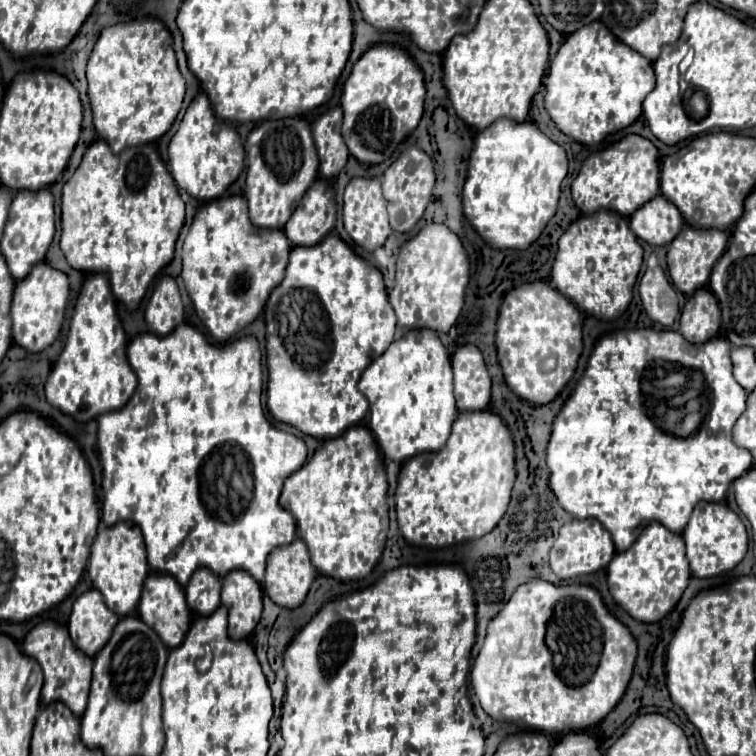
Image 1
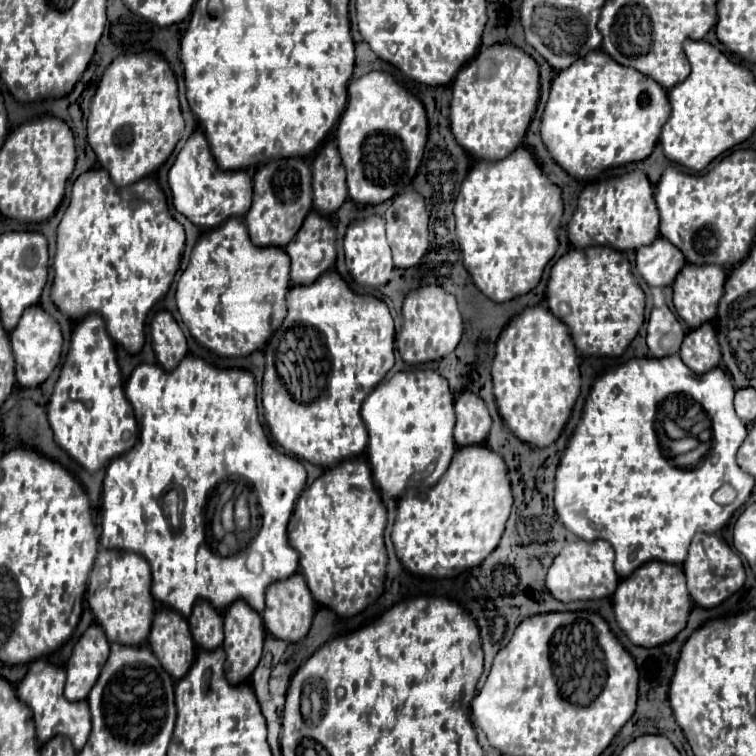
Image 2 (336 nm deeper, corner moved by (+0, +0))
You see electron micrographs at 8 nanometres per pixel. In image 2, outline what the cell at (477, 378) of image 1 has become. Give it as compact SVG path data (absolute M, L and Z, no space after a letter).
M460 393L454 401L456 427L454 441L458 447L482 445L490 431L490 413L486 403L474 393Z

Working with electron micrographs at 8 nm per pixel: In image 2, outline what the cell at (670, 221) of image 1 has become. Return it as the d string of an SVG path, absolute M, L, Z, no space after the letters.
M664 237L636 251L636 271L650 287L668 287L674 283L680 269L686 265L682 253Z

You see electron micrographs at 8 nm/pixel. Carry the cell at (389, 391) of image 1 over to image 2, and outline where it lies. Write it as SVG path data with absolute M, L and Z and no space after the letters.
M412 369L394 373L390 379L380 383L362 403L362 421L368 429L368 463L372 463L372 479L376 487L398 499L408 487L432 487L440 481L456 453L452 429L454 429L454 395L450 393L448 381L432 369Z

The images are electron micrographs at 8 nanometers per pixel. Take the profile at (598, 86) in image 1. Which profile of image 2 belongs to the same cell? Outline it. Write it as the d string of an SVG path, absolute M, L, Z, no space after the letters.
M594 51L552 81L540 135L552 159L572 179L592 183L606 169L648 159L668 117L668 93L654 79Z

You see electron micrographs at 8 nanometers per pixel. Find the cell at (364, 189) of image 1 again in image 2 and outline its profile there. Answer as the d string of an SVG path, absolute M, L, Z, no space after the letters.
M372 215L364 221L354 221L344 237L344 253L346 253L346 267L352 275L352 279L358 285L364 287L380 287L390 281L394 263L390 255L390 247L386 241L386 231L384 231L384 219L378 215Z

